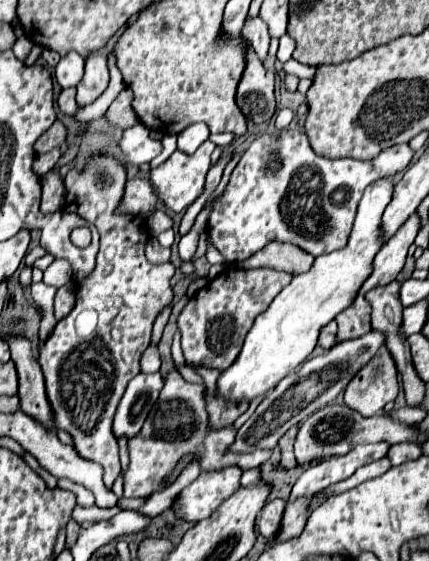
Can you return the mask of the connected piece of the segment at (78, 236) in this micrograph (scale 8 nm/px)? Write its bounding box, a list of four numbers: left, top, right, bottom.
[70,227,91,248]

